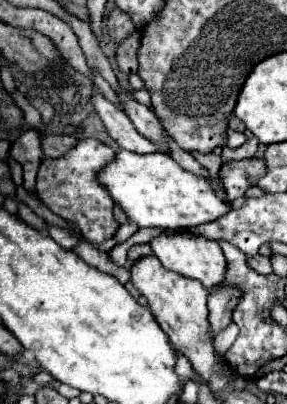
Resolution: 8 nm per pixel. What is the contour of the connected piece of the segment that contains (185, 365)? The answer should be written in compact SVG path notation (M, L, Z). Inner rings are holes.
M178 353L176 373L178 373L182 379L190 379L190 381L196 381L196 373L194 373L192 365L190 365L190 363L188 363L188 359L184 359L184 355L180 355L180 353Z

